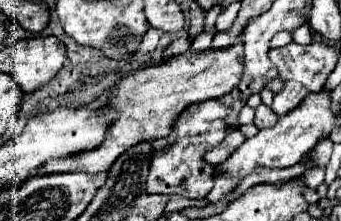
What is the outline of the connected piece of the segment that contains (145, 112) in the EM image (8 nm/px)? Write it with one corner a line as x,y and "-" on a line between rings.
242,44
228,46
218,52
194,52
188,50
186,54
172,56
162,66
148,66
140,68
138,72
120,78
110,90
108,90
108,106
116,110
116,120
110,124
106,132
106,140
100,148
84,150
74,156
64,156
50,160
42,164
36,172
42,174
54,174
54,172
106,172
114,160
126,152
130,146
142,142
142,140
156,140
170,134
176,118
182,114
184,108
190,104
218,98
234,84
238,84
242,74

